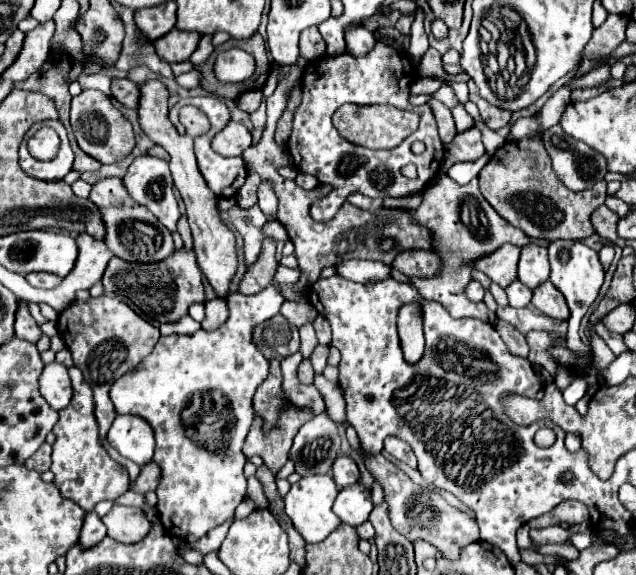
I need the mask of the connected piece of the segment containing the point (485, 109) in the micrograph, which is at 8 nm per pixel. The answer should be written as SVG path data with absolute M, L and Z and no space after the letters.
M468 80L468 88L470 88L470 100L480 108L480 116L484 118L486 126L492 130L500 130L502 126L506 126L510 122L510 112L508 110L500 110L488 102L484 102L478 94L478 88L472 80Z

